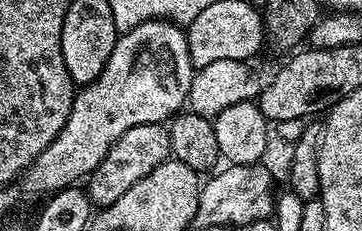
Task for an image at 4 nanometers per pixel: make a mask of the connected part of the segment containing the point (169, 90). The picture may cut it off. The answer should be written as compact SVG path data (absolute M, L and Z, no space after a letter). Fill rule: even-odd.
M153 19L136 25L131 31L121 32L100 77L85 84L75 94L68 121L64 129L60 129L56 141L52 141L52 145L48 145L48 149L44 149L40 157L36 157L33 165L22 172L20 184L22 183L23 193L30 199L36 198L37 195L49 197L55 191L75 186L79 181L85 180L90 172L96 169L96 165L100 165L100 161L104 161L108 149L117 139L124 137L128 129L149 123L165 124L187 106L189 87L195 72L195 65L188 53L186 32L179 24L165 19Z

